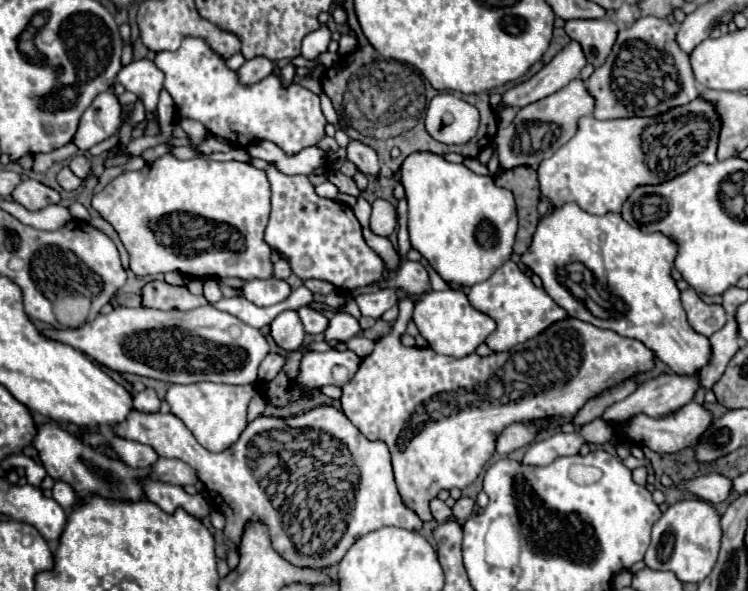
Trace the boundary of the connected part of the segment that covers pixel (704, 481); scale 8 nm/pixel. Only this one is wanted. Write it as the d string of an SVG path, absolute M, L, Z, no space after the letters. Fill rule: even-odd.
M722 474L698 476L698 478L682 482L682 486L686 490L690 490L694 496L698 496L698 498L702 498L706 502L712 502L712 504L724 502L732 492L732 480L722 476Z

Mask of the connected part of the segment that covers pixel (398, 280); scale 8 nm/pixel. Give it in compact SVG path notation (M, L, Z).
M406 260L402 264L402 268L396 272L396 276L389 277L386 281L382 278L382 280L378 280L378 282L374 282L372 285L379 288L402 288L408 294L422 294L422 292L428 290L428 284L430 284L428 270L420 262Z

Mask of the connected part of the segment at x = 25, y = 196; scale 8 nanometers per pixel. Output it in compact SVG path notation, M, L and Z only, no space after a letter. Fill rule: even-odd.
M22 180L18 184L18 188L12 192L12 200L22 204L26 210L40 210L46 208L50 204L58 204L60 202L60 194L44 184L40 184L38 180Z

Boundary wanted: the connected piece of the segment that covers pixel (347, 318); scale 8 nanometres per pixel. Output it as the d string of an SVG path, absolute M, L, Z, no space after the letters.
M336 312L326 328L326 342L330 340L338 340L338 342L346 342L352 336L356 336L360 332L360 324L356 318L352 318L350 314L344 312Z

